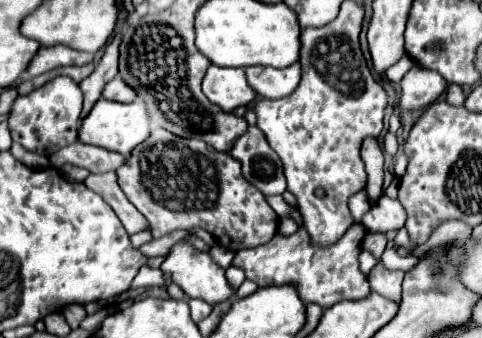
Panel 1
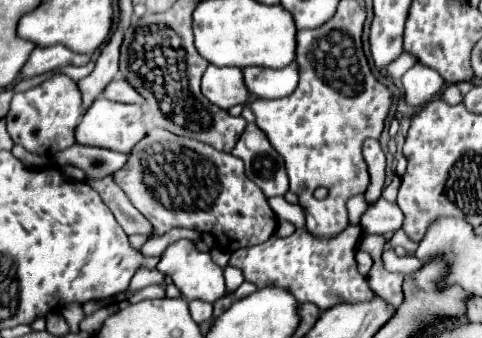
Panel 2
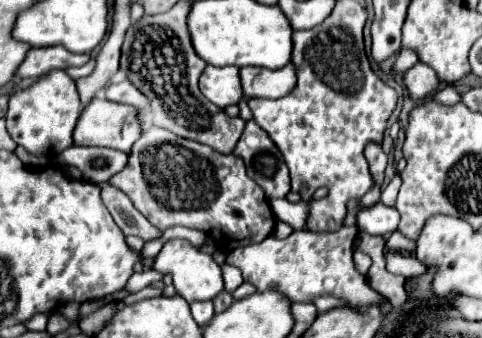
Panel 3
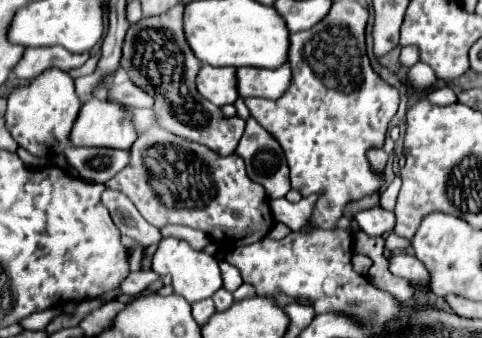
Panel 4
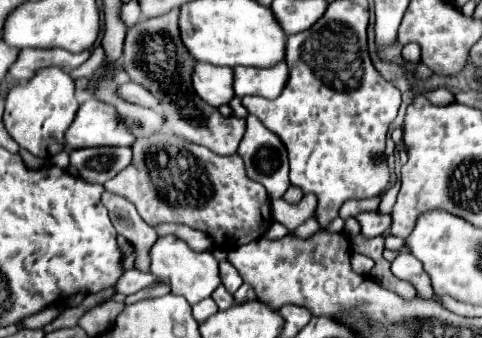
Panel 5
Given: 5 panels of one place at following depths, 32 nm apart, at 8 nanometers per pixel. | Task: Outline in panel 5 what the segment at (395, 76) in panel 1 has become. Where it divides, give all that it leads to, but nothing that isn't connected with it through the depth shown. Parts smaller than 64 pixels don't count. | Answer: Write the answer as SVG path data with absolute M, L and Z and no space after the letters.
M409 43L402 49L402 57L407 63L416 63L420 59L420 47L416 43Z

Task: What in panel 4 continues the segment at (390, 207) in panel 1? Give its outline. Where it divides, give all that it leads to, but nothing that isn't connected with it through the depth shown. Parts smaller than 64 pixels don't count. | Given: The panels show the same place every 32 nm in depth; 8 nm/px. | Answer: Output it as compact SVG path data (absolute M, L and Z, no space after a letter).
M380 206L372 208L372 210L358 212L354 216L354 220L358 222L360 230L366 232L368 236L384 236L384 234L388 234L392 230L392 224L394 224L392 212L386 212Z

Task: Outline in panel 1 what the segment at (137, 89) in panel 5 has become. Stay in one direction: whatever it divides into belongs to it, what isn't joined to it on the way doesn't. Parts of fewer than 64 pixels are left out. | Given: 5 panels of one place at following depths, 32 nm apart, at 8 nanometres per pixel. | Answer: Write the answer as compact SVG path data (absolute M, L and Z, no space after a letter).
M114 78L112 82L108 82L102 96L114 102L136 102L138 100L138 94L132 92L132 88L122 78Z

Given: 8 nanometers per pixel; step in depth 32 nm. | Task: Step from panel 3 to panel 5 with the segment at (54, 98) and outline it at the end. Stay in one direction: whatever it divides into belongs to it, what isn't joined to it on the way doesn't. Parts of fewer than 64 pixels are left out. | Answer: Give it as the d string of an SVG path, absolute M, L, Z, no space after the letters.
M52 66L38 70L36 76L32 76L24 86L14 86L8 92L2 122L8 134L20 144L20 148L40 158L52 158L66 148L64 132L80 106L74 96L74 88L76 86L70 74L58 66Z

